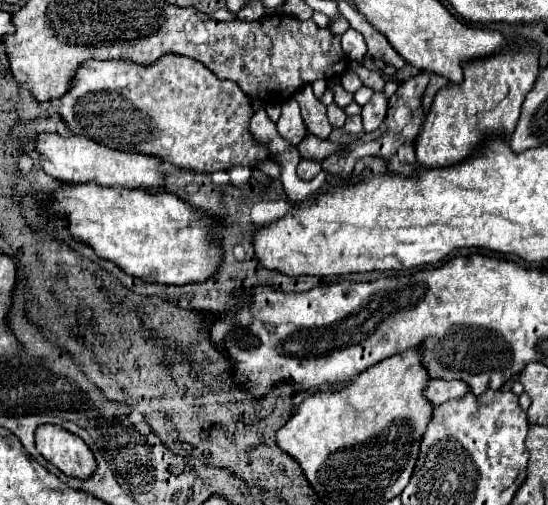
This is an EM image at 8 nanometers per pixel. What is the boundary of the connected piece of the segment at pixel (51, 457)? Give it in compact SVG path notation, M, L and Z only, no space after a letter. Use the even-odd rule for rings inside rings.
M60 425L38 427L34 439L38 453L62 473L86 479L94 471L96 461L90 447Z

